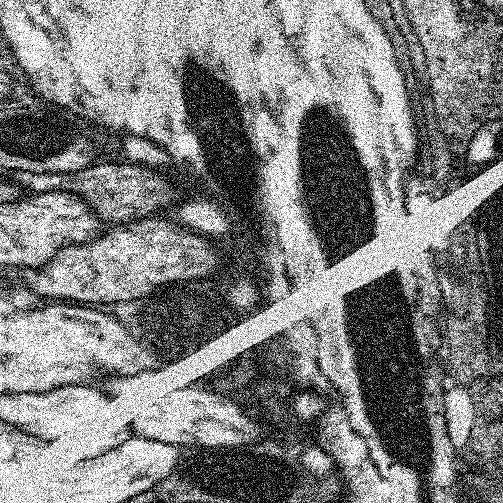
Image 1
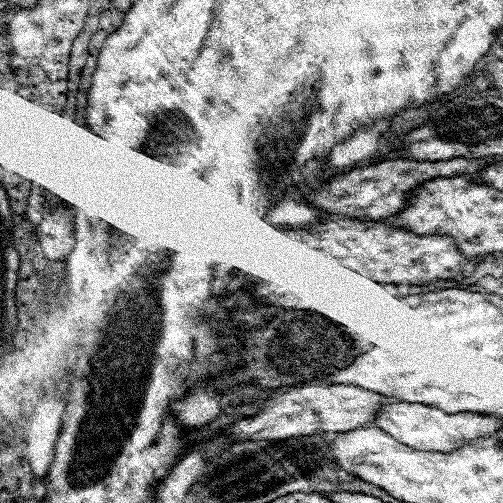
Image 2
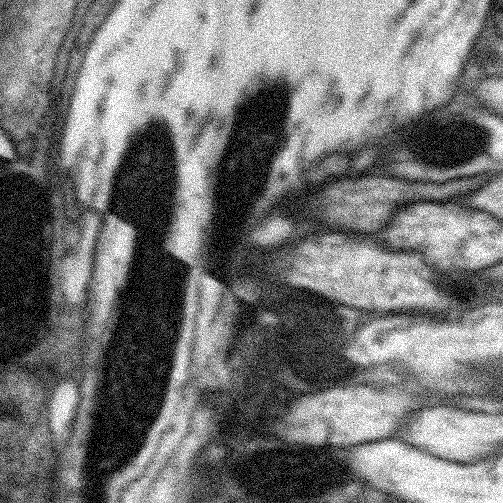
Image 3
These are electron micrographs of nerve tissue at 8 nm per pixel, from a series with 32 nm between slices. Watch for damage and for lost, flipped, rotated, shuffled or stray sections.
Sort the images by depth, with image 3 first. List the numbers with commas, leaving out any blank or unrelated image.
3, 1, 2

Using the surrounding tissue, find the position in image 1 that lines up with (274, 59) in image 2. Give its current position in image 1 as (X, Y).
(218, 51)

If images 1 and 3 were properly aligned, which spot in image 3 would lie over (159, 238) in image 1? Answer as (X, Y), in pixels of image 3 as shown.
(314, 250)

